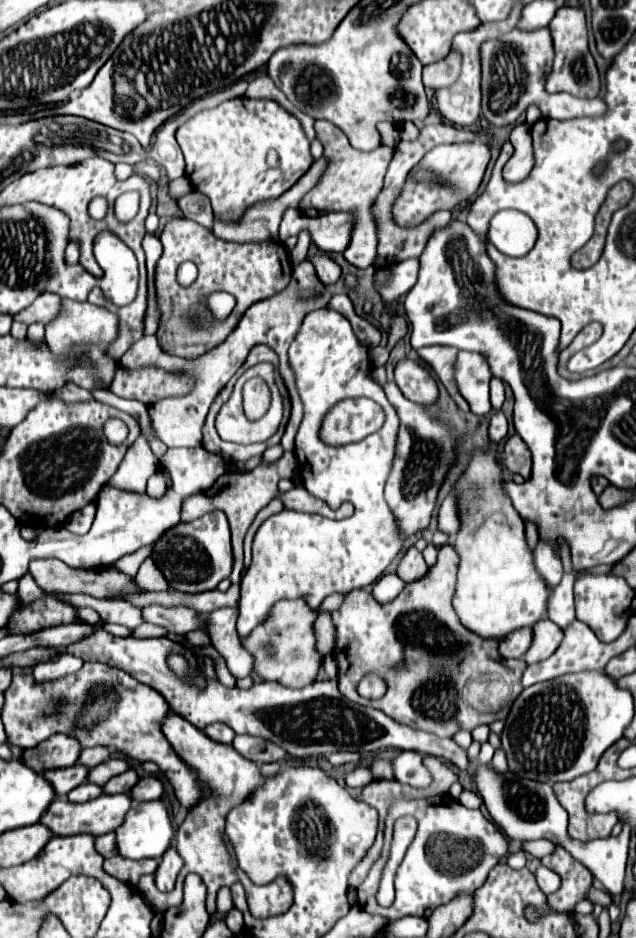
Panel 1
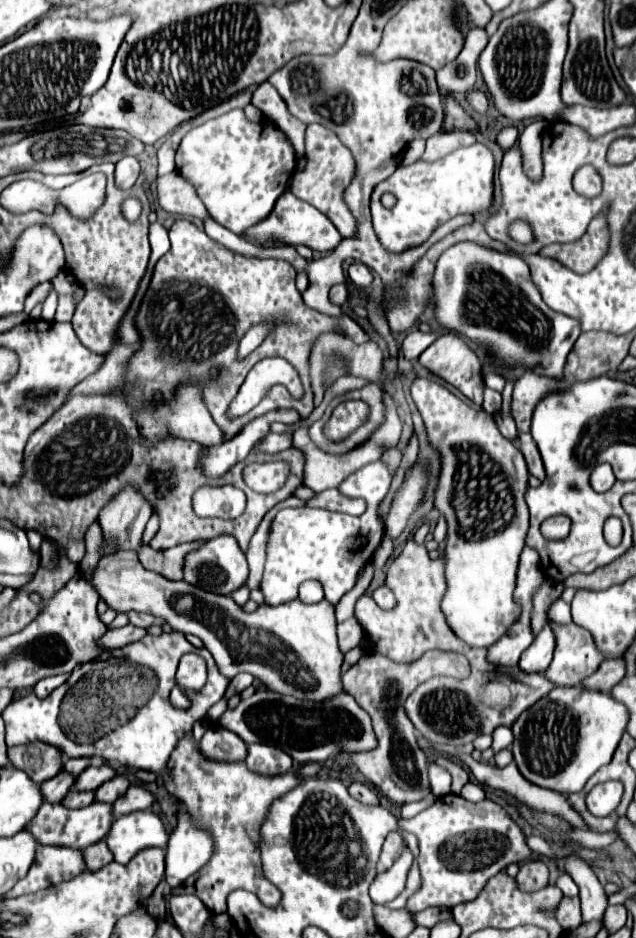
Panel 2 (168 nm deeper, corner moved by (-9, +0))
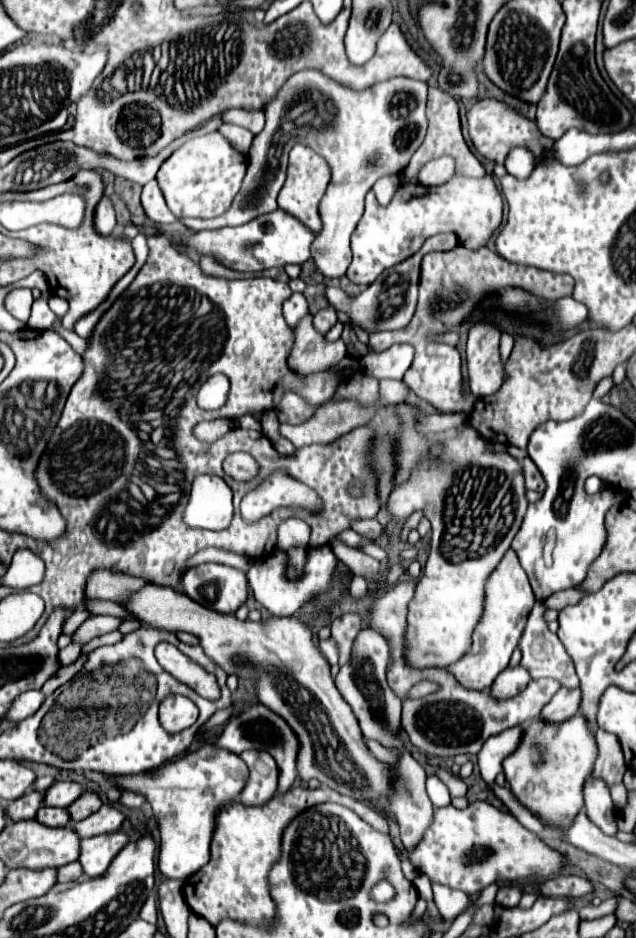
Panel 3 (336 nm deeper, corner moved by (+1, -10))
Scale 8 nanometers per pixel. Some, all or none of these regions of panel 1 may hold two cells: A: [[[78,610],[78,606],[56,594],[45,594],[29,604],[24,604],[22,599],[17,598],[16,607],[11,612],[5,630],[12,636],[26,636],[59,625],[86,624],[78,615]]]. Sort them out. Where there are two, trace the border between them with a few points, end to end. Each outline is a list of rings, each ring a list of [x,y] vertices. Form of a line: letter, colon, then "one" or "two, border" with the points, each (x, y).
A: one

